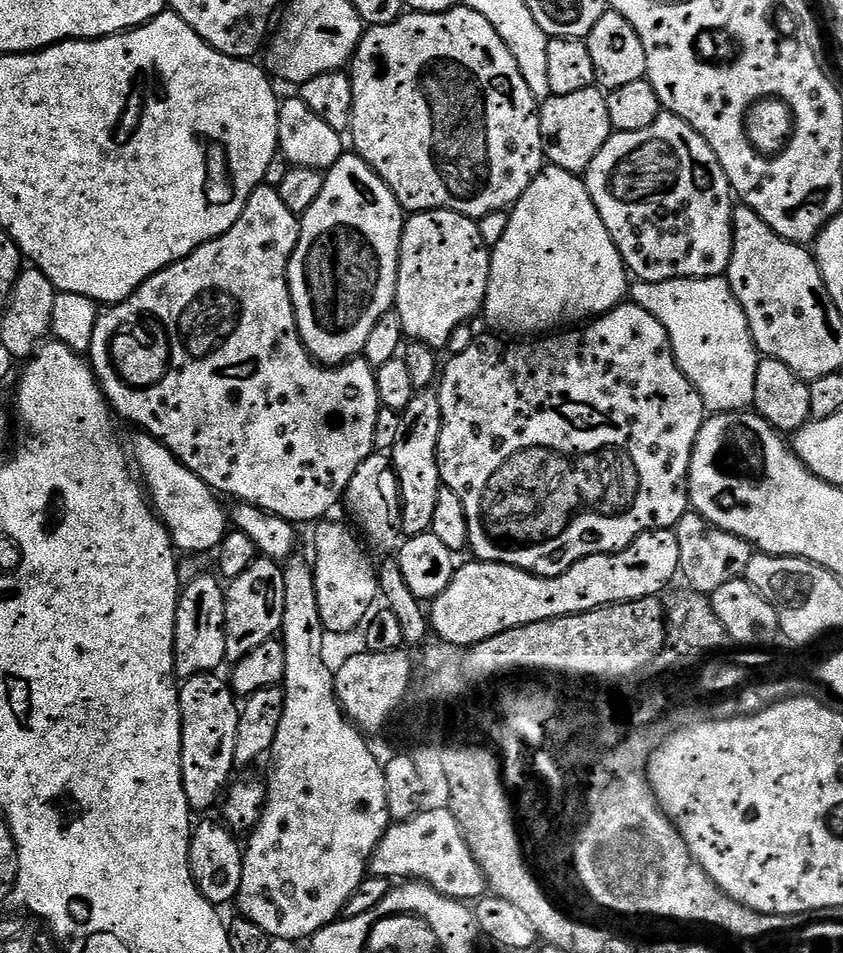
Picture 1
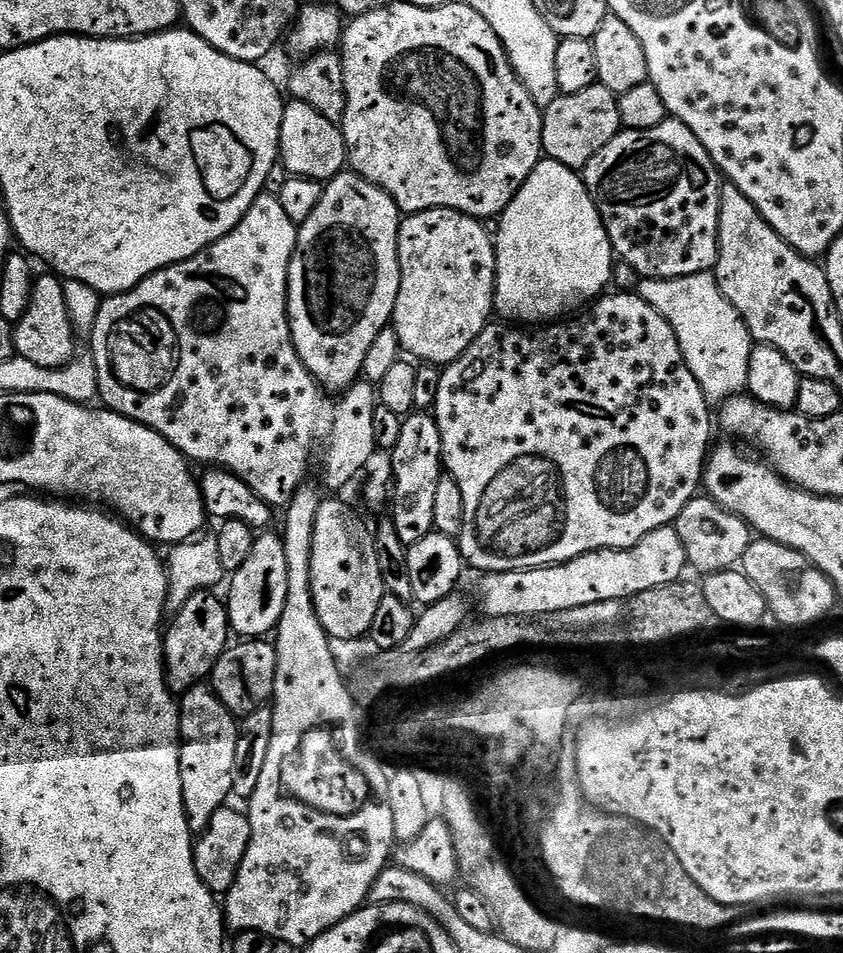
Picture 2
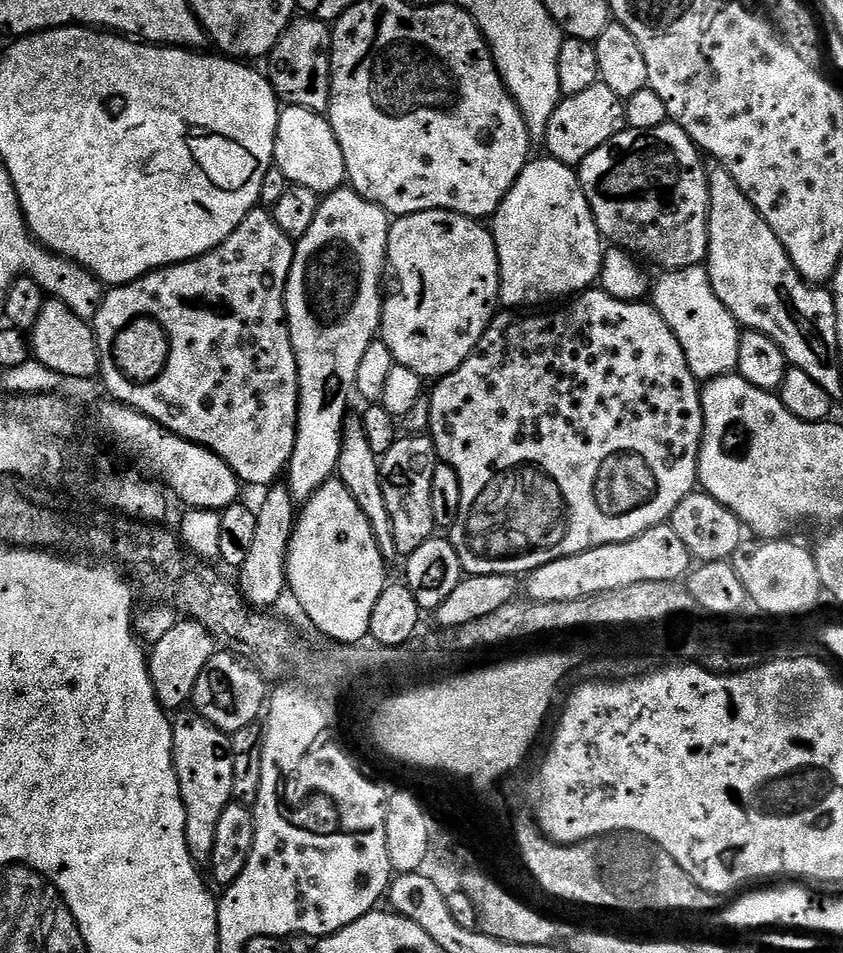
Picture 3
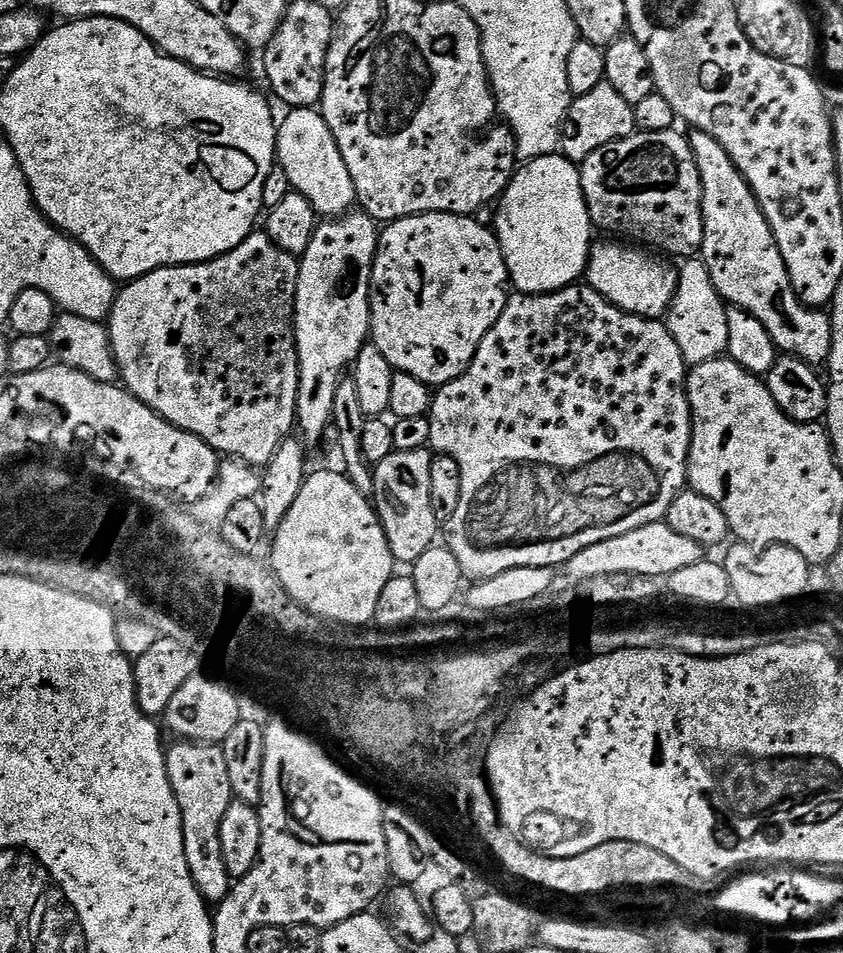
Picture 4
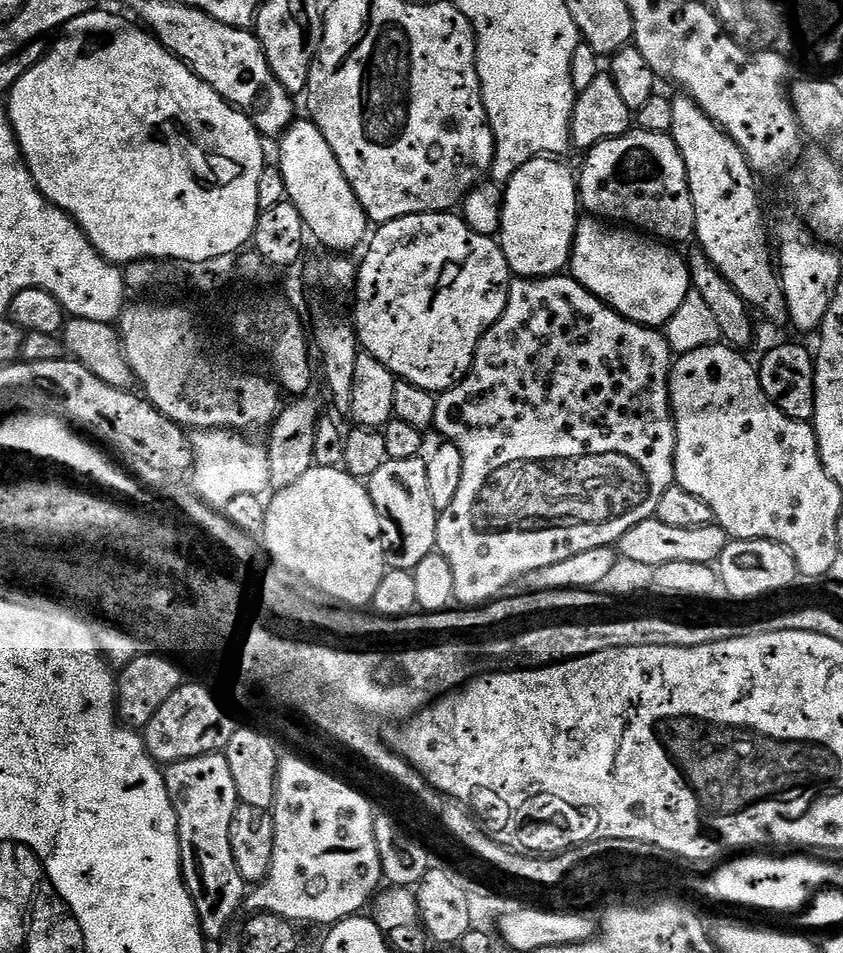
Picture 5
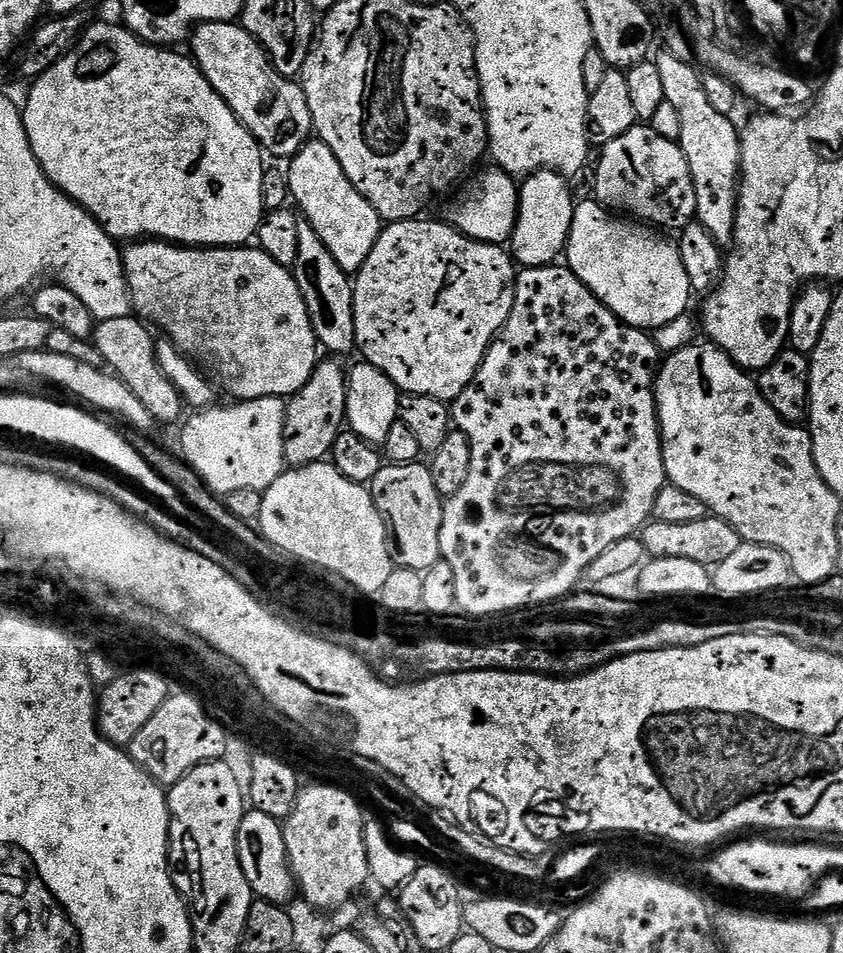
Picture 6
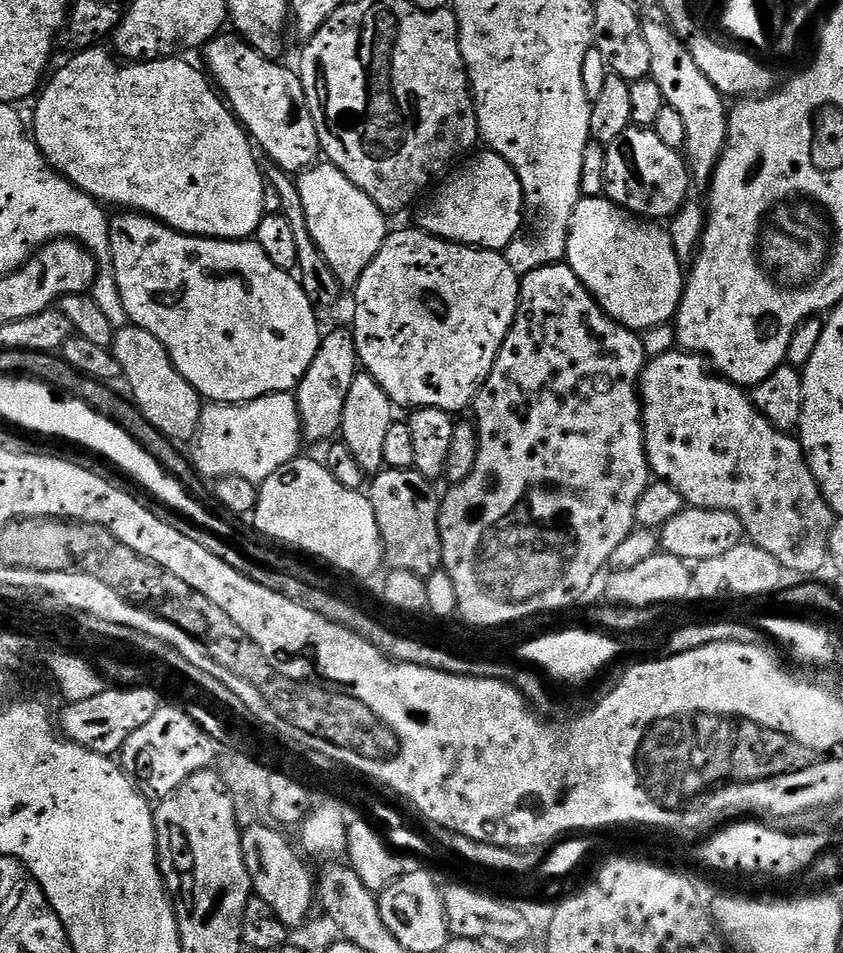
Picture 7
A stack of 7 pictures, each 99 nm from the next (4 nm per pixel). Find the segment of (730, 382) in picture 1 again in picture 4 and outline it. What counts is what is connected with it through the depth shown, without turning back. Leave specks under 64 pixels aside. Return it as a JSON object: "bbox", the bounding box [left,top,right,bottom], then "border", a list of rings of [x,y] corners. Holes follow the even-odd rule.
{"bbox":[666,258,729,366],"border":[[[688,258],[678,268],[678,286],[672,304],[666,313],[666,323],[678,350],[682,350],[684,363],[695,366],[702,362],[719,360],[728,350],[726,314],[729,305],[718,294],[710,278],[710,270],[703,259]]]}

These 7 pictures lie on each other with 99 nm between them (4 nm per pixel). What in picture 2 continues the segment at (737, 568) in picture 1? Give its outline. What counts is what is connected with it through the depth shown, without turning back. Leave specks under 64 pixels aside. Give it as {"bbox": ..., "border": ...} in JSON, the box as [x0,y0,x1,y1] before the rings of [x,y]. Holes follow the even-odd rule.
{"bbox":[674,494,754,574],"border":[[[697,494],[690,502],[686,502],[674,521],[674,527],[678,538],[682,538],[688,568],[697,568],[700,574],[735,569],[754,539],[754,533],[746,521],[718,506],[707,494]]]}

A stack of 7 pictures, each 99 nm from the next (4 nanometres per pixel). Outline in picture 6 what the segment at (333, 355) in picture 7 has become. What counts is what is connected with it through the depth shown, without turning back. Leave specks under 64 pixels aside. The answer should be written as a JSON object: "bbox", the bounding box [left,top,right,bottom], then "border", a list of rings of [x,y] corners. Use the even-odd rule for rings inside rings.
{"bbox":[282,359,348,468],"border":[[[324,359],[317,363],[314,374],[310,374],[310,382],[306,382],[306,386],[287,401],[284,409],[282,450],[285,465],[293,468],[321,463],[331,453],[346,424],[348,377],[345,369],[336,365],[339,363],[335,359]]]}

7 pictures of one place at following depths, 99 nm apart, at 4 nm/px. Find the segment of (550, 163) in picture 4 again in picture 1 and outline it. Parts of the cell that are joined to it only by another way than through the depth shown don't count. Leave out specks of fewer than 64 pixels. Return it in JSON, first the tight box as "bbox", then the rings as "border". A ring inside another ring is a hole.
{"bbox":[482,166,630,334],"border":[[[553,166],[545,167],[536,175],[534,182],[530,182],[510,215],[512,217],[496,249],[493,247],[490,252],[492,265],[482,309],[483,319],[488,319],[494,327],[504,332],[548,334],[565,326],[591,321],[625,303],[630,292],[630,273],[624,267],[624,259],[590,198],[587,183],[577,173]]]}

